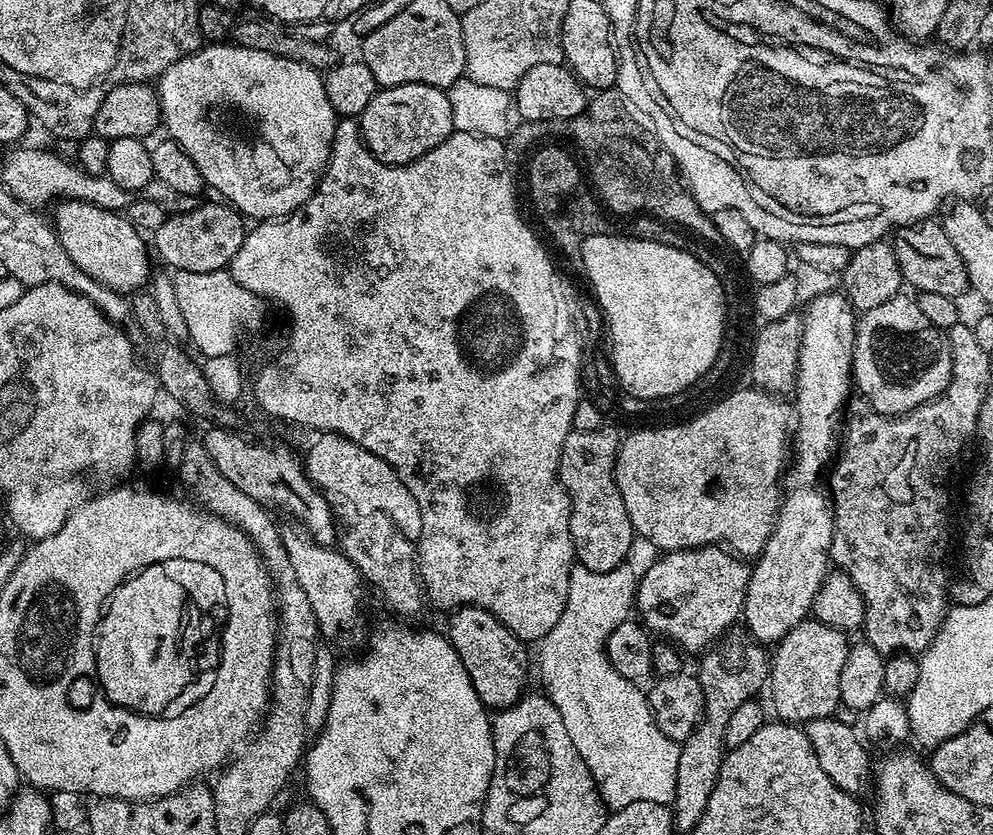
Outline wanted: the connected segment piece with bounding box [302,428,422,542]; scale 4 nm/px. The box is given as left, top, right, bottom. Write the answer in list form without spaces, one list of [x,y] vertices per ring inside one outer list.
[[[313,428],[303,432],[302,446],[307,451],[304,454],[304,469],[309,481],[325,493],[332,492],[340,496],[339,499],[355,508],[363,508],[371,514],[386,514],[407,540],[419,541],[422,516],[418,502],[385,459],[371,454],[364,447],[336,432]]]

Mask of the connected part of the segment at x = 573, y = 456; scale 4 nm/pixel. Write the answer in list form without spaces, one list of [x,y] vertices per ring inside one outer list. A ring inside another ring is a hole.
[[[587,430],[576,432],[572,431],[566,438],[566,442],[562,446],[562,454],[560,455],[560,485],[563,486],[565,492],[568,493],[572,509],[570,510],[570,534],[572,535],[572,545],[576,547],[576,560],[579,567],[586,570],[594,570],[595,572],[609,572],[614,570],[619,564],[625,563],[629,559],[628,551],[632,548],[632,540],[634,541],[634,533],[632,531],[632,523],[630,522],[630,514],[626,514],[626,502],[622,502],[622,494],[616,485],[616,477],[611,473],[612,456],[615,452],[616,438],[610,431],[603,430]]]

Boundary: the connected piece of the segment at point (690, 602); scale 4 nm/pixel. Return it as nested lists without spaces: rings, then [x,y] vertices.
[[[720,546],[664,552],[661,557],[639,577],[635,611],[640,611],[639,619],[650,633],[675,644],[685,654],[703,653],[735,625],[732,624],[735,620],[741,619],[744,599],[748,593],[749,565],[741,557]]]

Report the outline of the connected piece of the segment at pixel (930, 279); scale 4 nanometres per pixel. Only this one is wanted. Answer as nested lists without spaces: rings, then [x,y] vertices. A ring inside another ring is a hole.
[[[929,218],[919,224],[905,224],[895,229],[895,236],[891,246],[909,289],[912,287],[917,293],[946,294],[953,298],[960,298],[964,291],[969,291],[968,271],[958,250],[954,250],[954,242],[950,242],[943,223]]]

